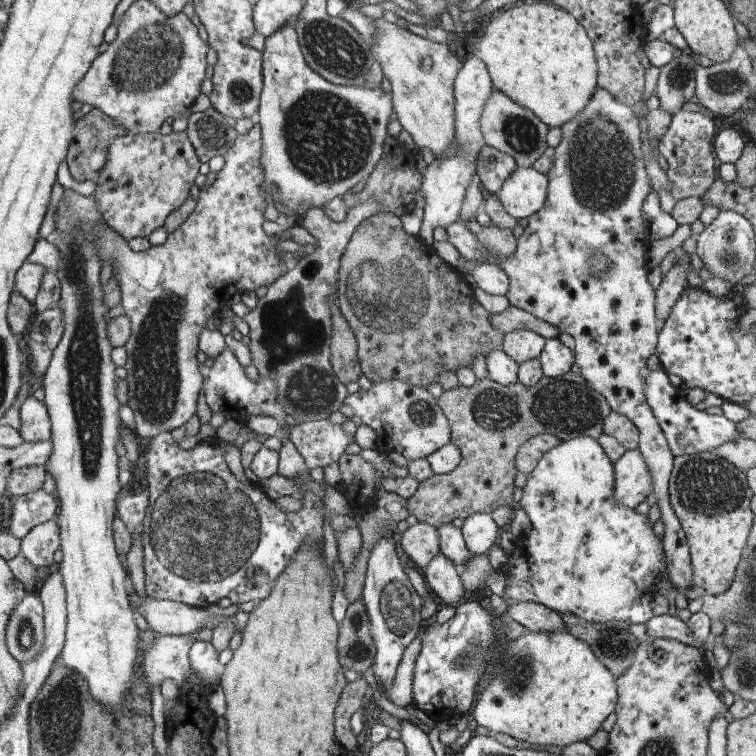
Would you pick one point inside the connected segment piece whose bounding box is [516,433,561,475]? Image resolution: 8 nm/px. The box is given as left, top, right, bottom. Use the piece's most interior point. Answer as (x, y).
(532, 451)

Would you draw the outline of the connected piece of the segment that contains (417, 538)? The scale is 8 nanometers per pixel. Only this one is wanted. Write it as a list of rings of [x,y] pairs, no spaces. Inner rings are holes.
[[[418,522],[408,527],[397,539],[408,555],[407,558],[422,569],[431,564],[436,554],[441,553],[439,531],[428,523]]]

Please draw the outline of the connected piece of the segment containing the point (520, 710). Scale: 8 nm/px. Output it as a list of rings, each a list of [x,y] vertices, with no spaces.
[[[570,631],[566,632],[532,632],[521,636],[516,640],[508,640],[506,638],[498,638],[497,642],[494,642],[494,646],[497,647],[496,651],[493,650],[492,658],[490,660],[490,666],[492,666],[492,673],[489,674],[490,678],[488,681],[480,681],[480,698],[476,700],[476,710],[472,710],[471,722],[472,725],[484,726],[487,730],[494,734],[508,734],[516,740],[524,741],[527,744],[534,744],[534,746],[545,746],[547,749],[558,750],[561,747],[568,746],[569,744],[586,741],[588,736],[592,736],[600,726],[602,722],[614,712],[616,706],[616,684],[614,682],[614,676],[612,672],[608,670],[607,666],[604,666],[596,654],[592,652],[592,648],[586,644],[583,640],[576,638]]]

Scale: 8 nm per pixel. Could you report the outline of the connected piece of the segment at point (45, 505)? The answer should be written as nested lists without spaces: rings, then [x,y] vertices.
[[[44,489],[15,498],[8,532],[16,538],[25,540],[32,529],[44,524],[56,514],[58,505],[56,495],[48,494]]]

